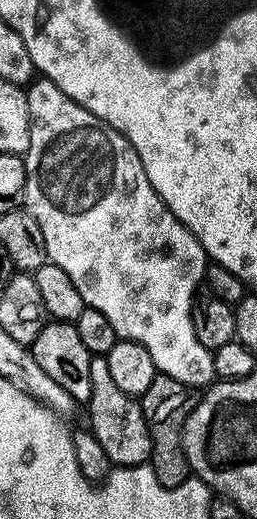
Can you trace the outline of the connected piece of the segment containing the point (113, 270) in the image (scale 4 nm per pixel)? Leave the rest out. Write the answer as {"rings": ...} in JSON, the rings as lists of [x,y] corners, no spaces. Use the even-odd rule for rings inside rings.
{"rings":[[[37,77],[27,87],[27,92],[32,127],[30,128],[30,148],[28,153],[23,155],[24,171],[26,172],[23,205],[30,212],[30,216],[34,216],[34,220],[38,220],[38,225],[42,228],[42,237],[46,239],[48,260],[58,264],[58,268],[63,268],[69,274],[70,280],[74,280],[85,306],[102,312],[102,316],[106,316],[106,320],[110,320],[110,325],[114,328],[117,339],[125,338],[131,342],[142,344],[142,348],[146,348],[146,352],[150,352],[150,356],[154,356],[154,364],[159,373],[193,388],[207,387],[216,378],[212,363],[212,351],[207,350],[200,343],[192,323],[192,300],[201,289],[204,282],[204,272],[210,265],[210,259],[205,254],[202,244],[198,244],[198,240],[174,216],[174,212],[170,212],[170,208],[166,208],[166,204],[160,199],[158,192],[154,192],[150,180],[146,180],[146,168],[140,169],[140,174],[120,174],[120,170],[128,170],[128,166],[120,166],[120,158],[124,158],[124,162],[128,162],[128,154],[124,154],[124,150],[128,150],[132,146],[128,143],[127,138],[123,138],[118,131],[110,128],[110,124],[98,120],[98,116],[94,116],[94,112],[86,112],[86,108],[82,108],[77,102],[70,100],[70,96],[63,94],[48,78]],[[136,194],[145,194],[148,197],[144,202],[144,206],[148,210],[136,210],[135,204],[132,203]]]}

